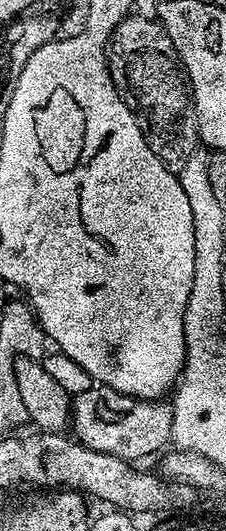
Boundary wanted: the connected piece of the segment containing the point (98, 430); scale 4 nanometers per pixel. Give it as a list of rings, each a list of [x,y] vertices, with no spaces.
[[[111,388],[91,390],[73,397],[72,400],[72,429],[74,428],[75,432],[73,435],[87,448],[104,454],[112,454],[127,462],[138,462],[141,456],[150,456],[153,452],[160,451],[161,453],[171,443],[170,431],[173,418],[174,410],[169,403],[136,400],[132,396],[125,396]]]

